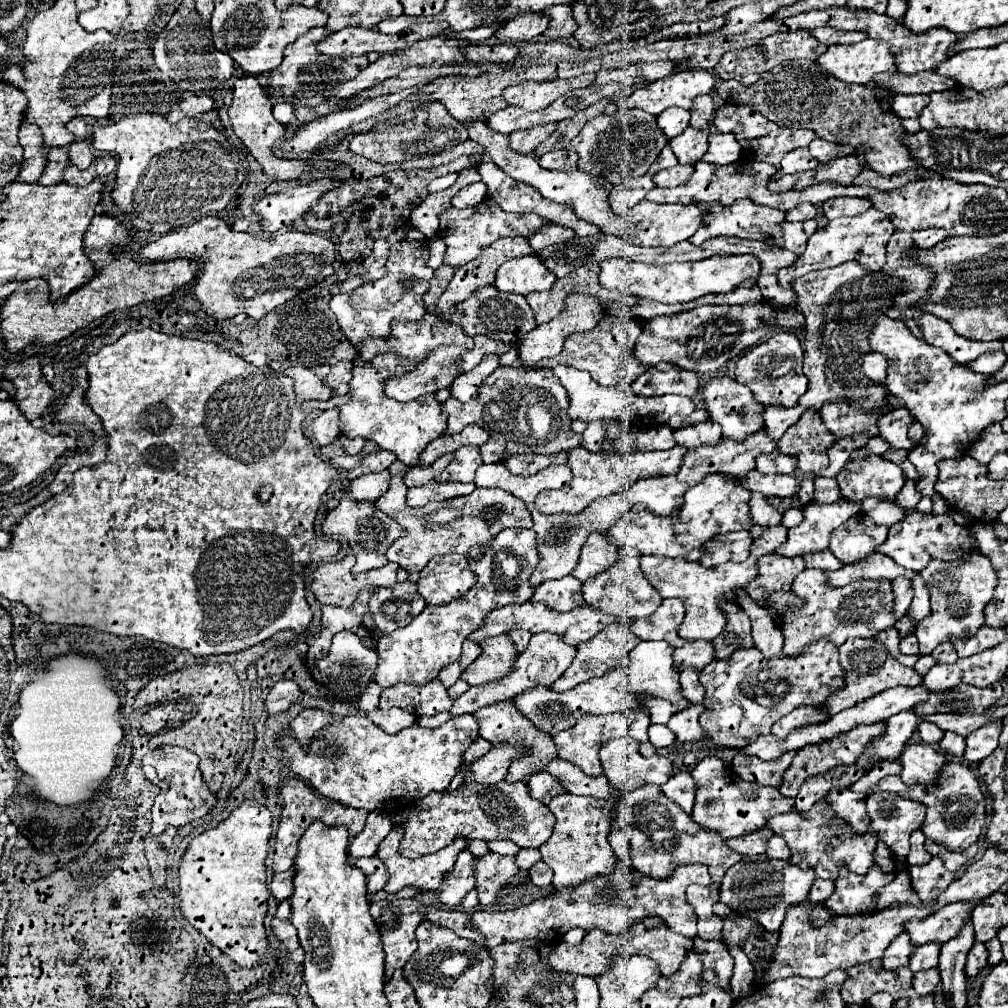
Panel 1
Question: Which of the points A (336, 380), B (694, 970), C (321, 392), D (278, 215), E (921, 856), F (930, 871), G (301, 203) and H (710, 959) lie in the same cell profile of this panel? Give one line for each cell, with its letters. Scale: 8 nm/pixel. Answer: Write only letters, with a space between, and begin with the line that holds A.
A
B
C
D G
E
F
H

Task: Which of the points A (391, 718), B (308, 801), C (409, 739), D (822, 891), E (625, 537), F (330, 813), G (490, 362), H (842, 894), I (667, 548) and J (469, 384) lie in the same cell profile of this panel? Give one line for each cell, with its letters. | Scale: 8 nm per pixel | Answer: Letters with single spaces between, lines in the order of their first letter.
A
B F
C
D
E I
G J
H

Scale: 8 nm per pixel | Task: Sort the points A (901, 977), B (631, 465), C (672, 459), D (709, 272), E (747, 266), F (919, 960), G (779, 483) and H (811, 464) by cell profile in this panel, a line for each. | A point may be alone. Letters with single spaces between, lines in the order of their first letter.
A
B C
D E
F
G
H

